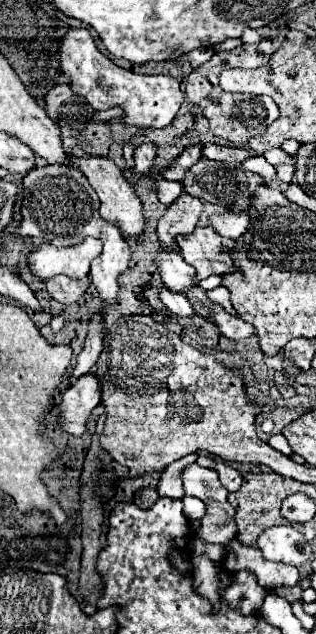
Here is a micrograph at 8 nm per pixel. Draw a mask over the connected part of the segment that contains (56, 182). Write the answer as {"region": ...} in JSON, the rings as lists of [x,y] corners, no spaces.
{"region":[[[44,165],[32,169],[24,177],[24,199],[22,199],[22,225],[16,231],[20,237],[30,237],[38,241],[46,241],[58,247],[70,247],[82,243],[84,237],[96,237],[104,243],[104,251],[94,259],[90,269],[90,281],[96,291],[104,299],[104,303],[112,303],[118,297],[120,283],[118,277],[126,271],[130,261],[130,249],[122,233],[114,223],[108,223],[100,217],[98,195],[90,187],[88,179],[82,171],[66,165]]]}

